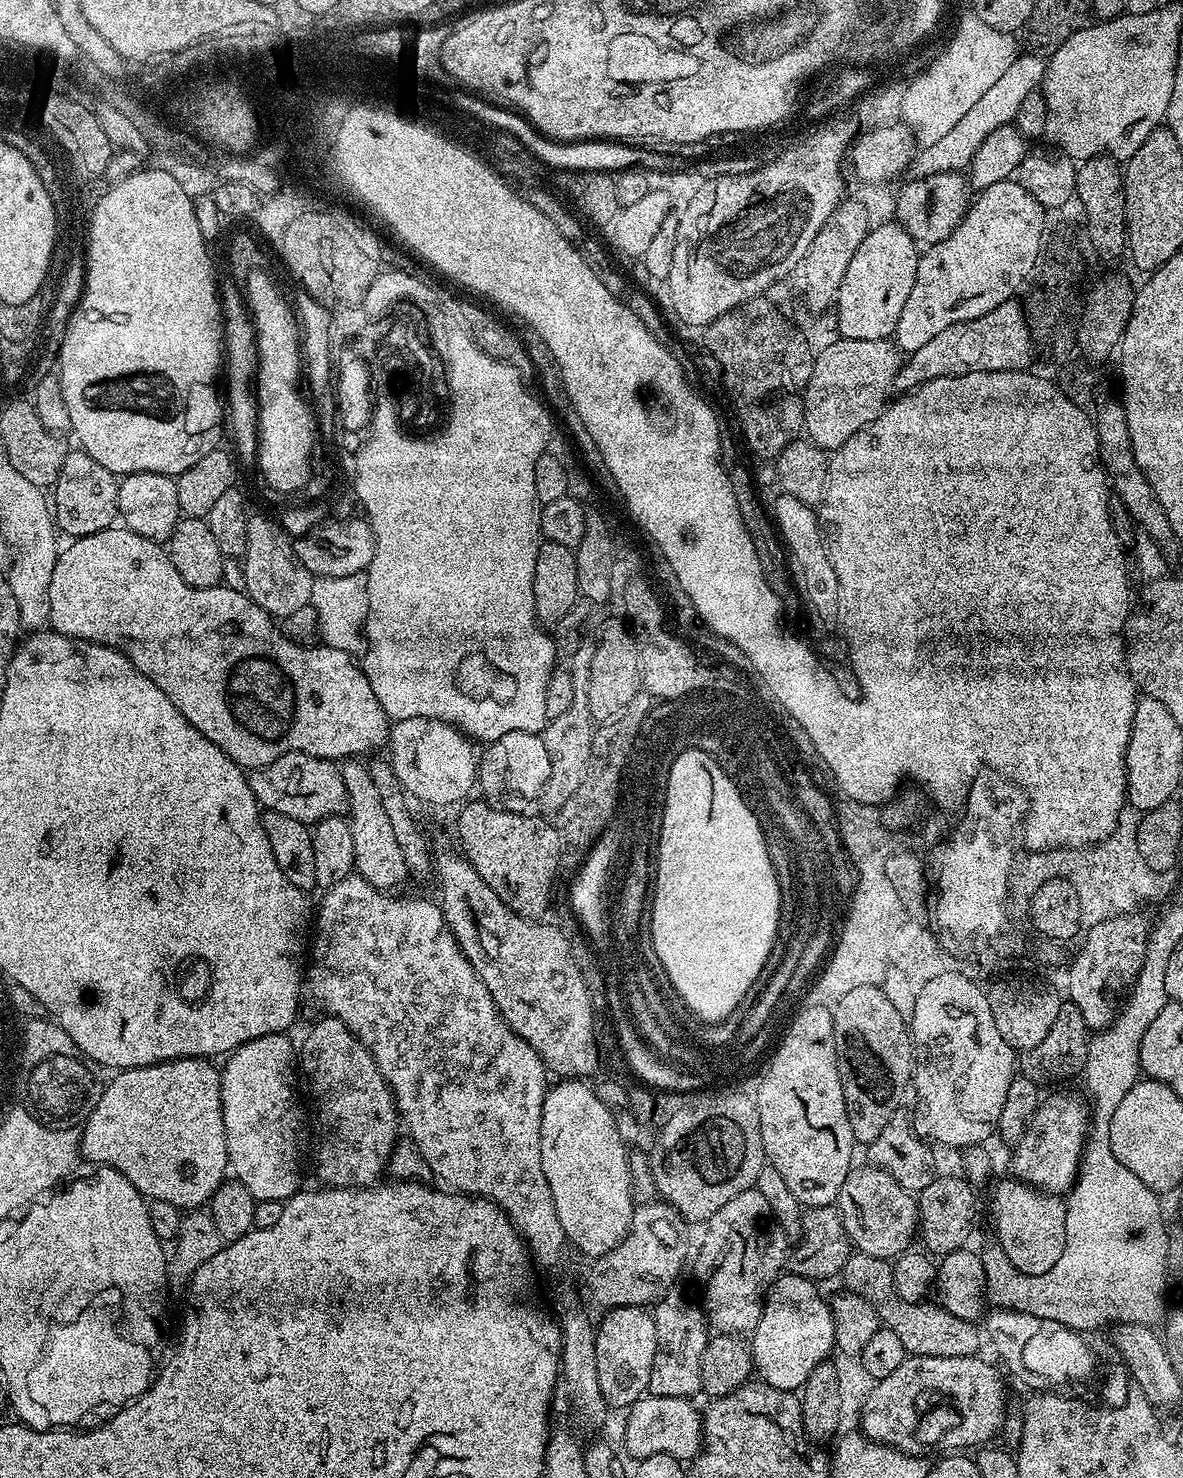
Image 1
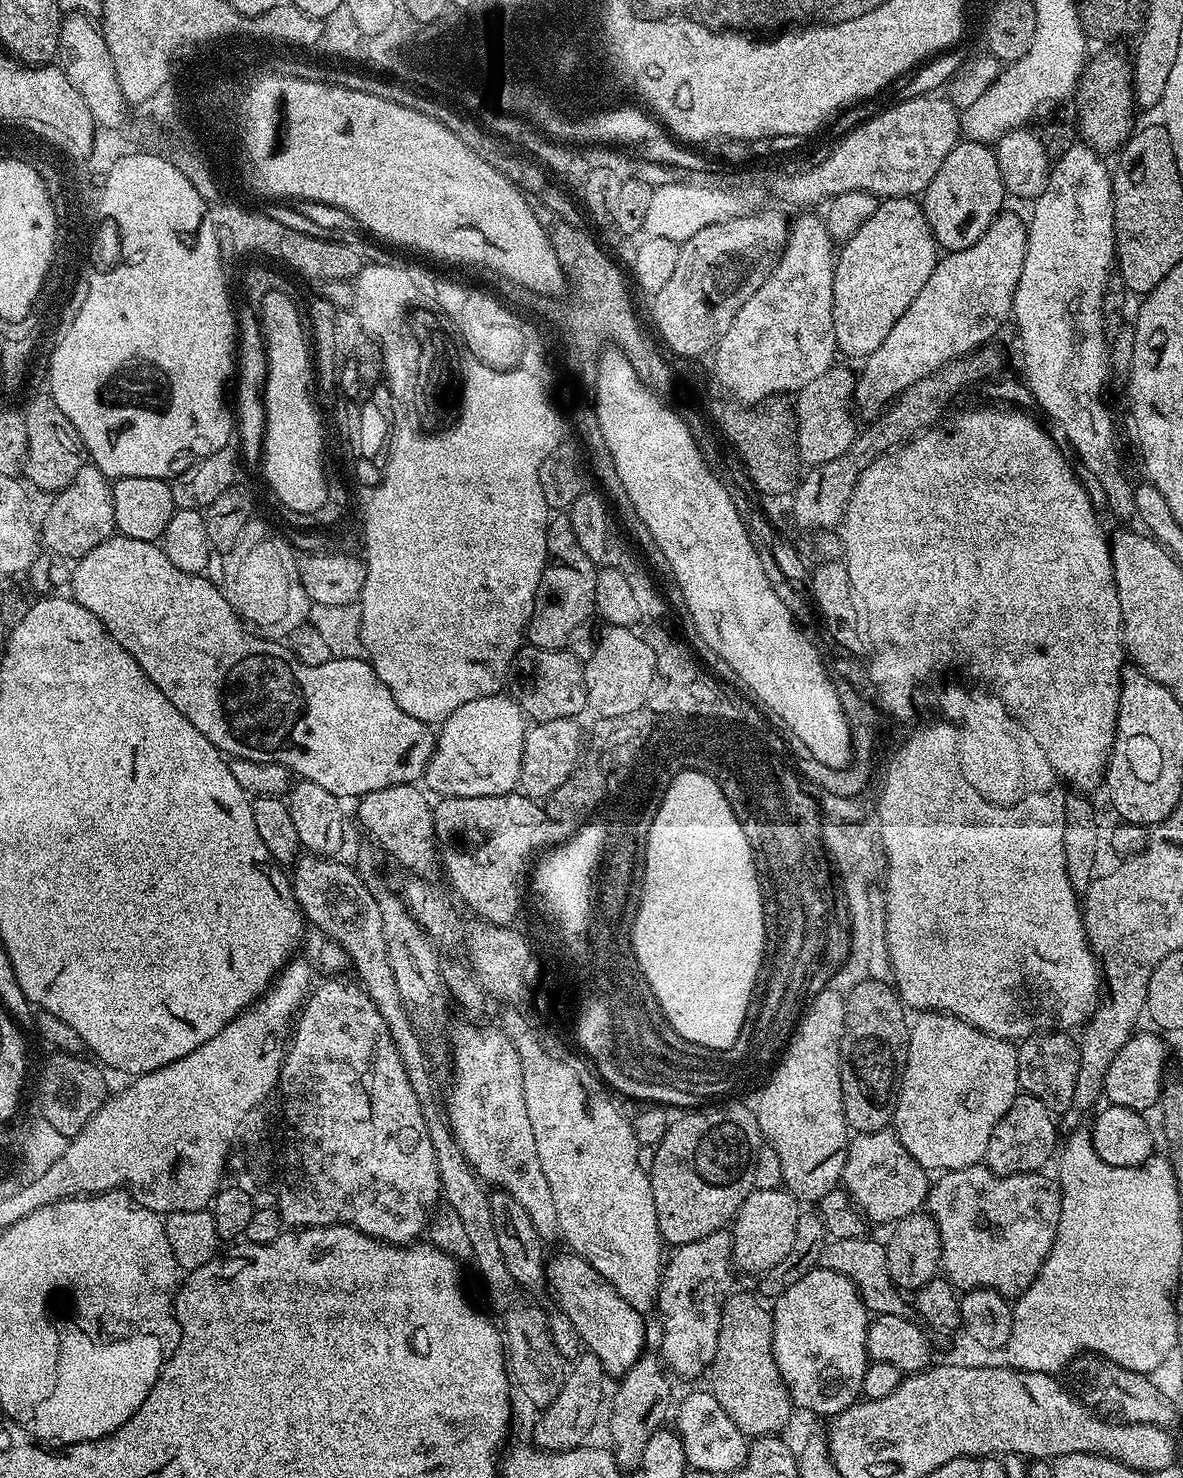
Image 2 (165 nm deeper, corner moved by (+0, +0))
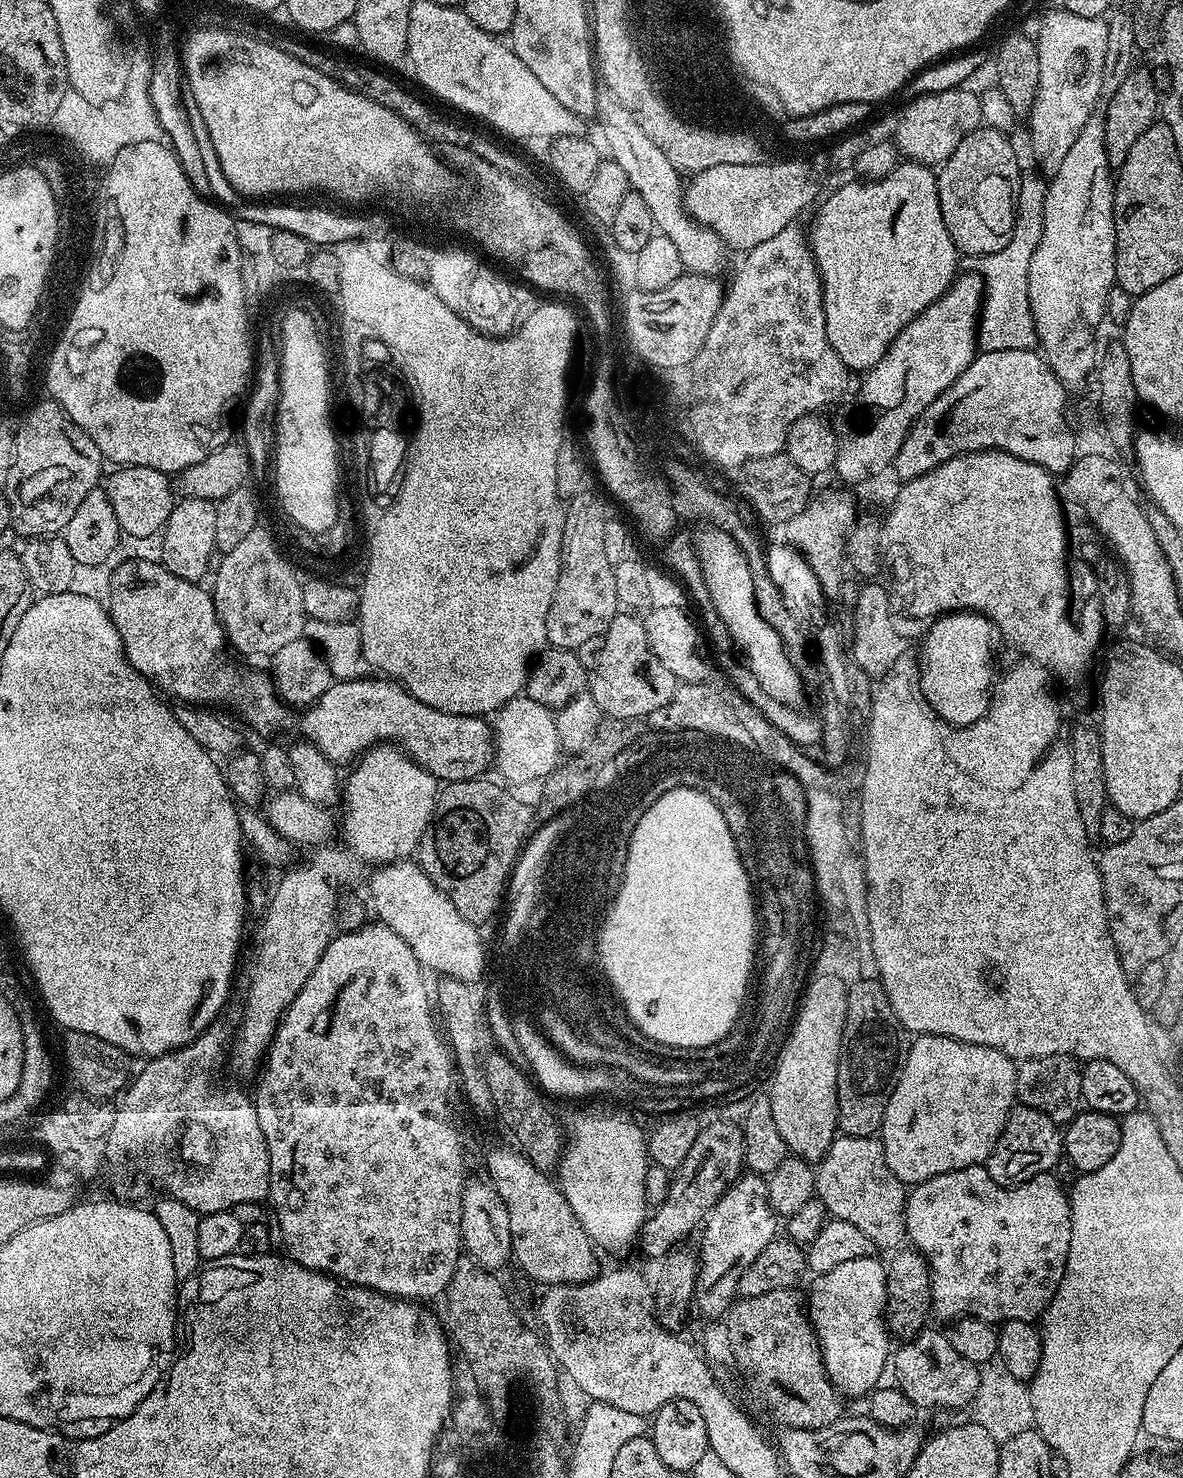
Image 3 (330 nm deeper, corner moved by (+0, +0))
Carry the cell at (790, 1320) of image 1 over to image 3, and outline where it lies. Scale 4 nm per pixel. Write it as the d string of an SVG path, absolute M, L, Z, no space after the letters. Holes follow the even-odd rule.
M875 1255L866 1258L854 1258L854 1262L842 1262L842 1266L834 1266L834 1270L819 1273L816 1280L806 1292L806 1311L812 1321L812 1329L816 1332L816 1341L820 1344L820 1357L824 1363L824 1372L828 1381L836 1387L841 1397L867 1397L872 1389L881 1383L880 1375L884 1367L890 1364L890 1348L888 1352L888 1322L886 1309L888 1306L888 1291L886 1290L886 1264L882 1259L876 1260Z

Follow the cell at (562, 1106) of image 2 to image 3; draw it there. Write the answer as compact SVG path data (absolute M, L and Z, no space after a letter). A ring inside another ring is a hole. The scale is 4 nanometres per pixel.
M608 1112L576 1117L556 1167L558 1187L575 1218L601 1251L622 1252L639 1237L646 1210L647 1137L634 1122Z

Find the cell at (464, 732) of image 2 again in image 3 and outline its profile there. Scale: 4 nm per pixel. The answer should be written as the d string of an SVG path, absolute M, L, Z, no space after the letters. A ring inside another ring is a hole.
M527 694L517 696L495 713L494 743L495 771L500 771L509 780L509 785L543 781L562 760L560 736L553 709L534 702Z

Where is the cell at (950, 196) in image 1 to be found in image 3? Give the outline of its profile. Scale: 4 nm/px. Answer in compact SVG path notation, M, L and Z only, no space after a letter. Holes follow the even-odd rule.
M976 128L958 142L958 150L938 168L938 202L946 230L950 230L957 249L971 258L1002 250L1016 225L1016 191L1022 165L1015 146L1004 136L1007 135L999 128Z

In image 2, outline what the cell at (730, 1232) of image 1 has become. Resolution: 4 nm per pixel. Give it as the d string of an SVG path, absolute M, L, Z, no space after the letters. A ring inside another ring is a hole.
M783 1187L774 1190L756 1188L742 1202L730 1224L732 1237L732 1263L744 1272L763 1274L778 1266L790 1246L794 1246L794 1234L802 1211L801 1201Z

